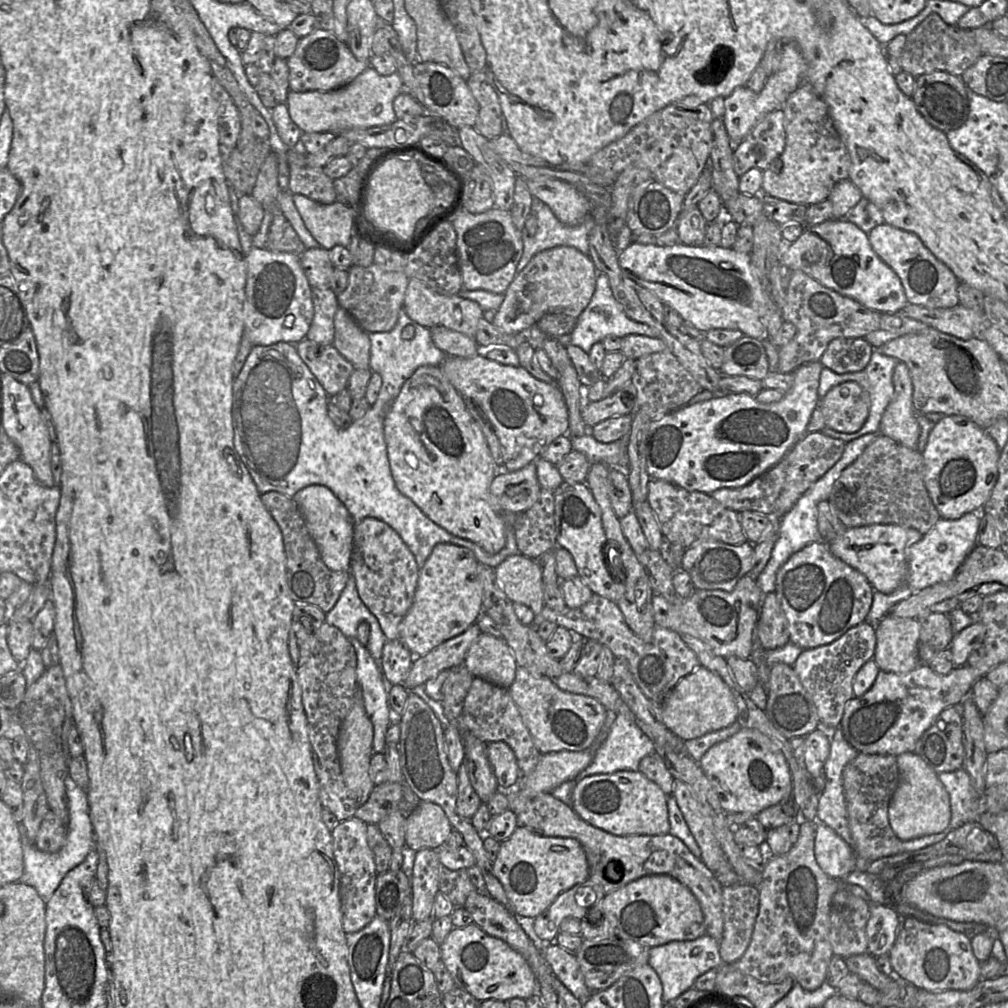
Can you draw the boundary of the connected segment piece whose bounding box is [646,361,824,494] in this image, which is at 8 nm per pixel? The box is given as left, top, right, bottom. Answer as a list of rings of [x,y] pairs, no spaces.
[[[820,361],[808,362],[794,371],[794,385],[792,389],[784,395],[782,400],[774,403],[764,404],[757,401],[756,396],[747,393],[728,394],[723,397],[716,397],[707,401],[698,402],[690,406],[683,406],[658,420],[654,420],[648,426],[646,432],[646,470],[652,480],[662,480],[688,491],[699,491],[706,494],[712,494],[715,490],[720,488],[739,488],[750,483],[752,480],[762,475],[776,464],[778,464],[793,446],[808,433],[807,427],[811,416],[819,406],[820,397],[818,388],[820,384],[820,375],[824,366]]]

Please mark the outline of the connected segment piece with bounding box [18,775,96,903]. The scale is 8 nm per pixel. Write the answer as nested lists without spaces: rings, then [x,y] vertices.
[[[69,775],[66,777],[65,786],[69,822],[66,842],[58,852],[48,853],[39,850],[35,844],[29,841],[24,823],[18,823],[24,861],[24,871],[19,881],[34,887],[45,903],[58,888],[64,876],[84,861],[88,853],[95,848],[96,843],[94,828],[90,819],[87,791],[80,788]]]

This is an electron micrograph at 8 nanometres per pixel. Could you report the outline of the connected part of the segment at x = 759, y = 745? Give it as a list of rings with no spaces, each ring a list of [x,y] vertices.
[[[741,728],[733,736],[713,745],[698,765],[726,813],[757,815],[763,809],[792,797],[791,774],[782,752],[756,729]]]

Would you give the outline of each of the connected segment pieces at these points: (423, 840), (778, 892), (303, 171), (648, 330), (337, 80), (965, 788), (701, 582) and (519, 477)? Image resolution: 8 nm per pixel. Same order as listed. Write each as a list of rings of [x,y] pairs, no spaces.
[[[421,801],[406,818],[406,847],[414,851],[438,848],[448,839],[452,829],[438,804]]]
[[[817,821],[800,824],[798,839],[789,852],[783,855],[769,854],[763,870],[759,890],[759,912],[751,941],[740,959],[732,963],[739,971],[763,983],[775,983],[791,977],[807,991],[818,989],[826,981],[826,973],[833,950],[829,940],[830,911],[833,895],[840,889],[840,882],[828,876],[818,865],[814,854]]]
[[[287,150],[289,167],[288,190],[292,194],[302,194],[309,199],[322,204],[336,201],[333,179],[329,178],[323,168],[306,165],[304,155]]]
[[[597,273],[596,289],[591,302],[586,309],[577,318],[575,328],[569,338],[556,338],[562,341],[563,345],[568,344],[580,347],[586,353],[589,353],[592,346],[597,342],[602,342],[609,335],[624,338],[630,334],[638,334],[651,338],[659,338],[659,332],[647,324],[639,323],[630,319],[622,309],[613,295],[608,277],[602,273]]]
[[[320,27],[299,40],[294,53],[287,59],[287,64],[289,88],[294,92],[335,90],[349,84],[370,67],[369,61],[355,58],[346,43]]]
[[[965,769],[939,773],[938,778],[950,798],[951,819],[944,832],[951,832],[968,822],[978,822],[978,817],[986,810],[982,807],[982,796],[976,793]]]
[[[701,541],[685,550],[680,569],[690,575],[695,590],[731,592],[737,582],[751,571],[754,546],[749,541],[740,545],[731,545],[720,541]]]
[[[535,461],[514,472],[507,472],[500,467],[490,485],[490,492],[504,513],[513,514],[531,508],[538,500],[541,489]]]

